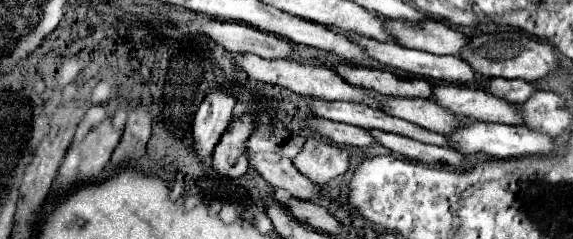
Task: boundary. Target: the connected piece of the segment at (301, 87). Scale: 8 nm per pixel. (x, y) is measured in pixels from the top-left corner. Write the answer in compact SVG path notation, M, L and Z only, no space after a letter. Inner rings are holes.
M232 54L232 58L254 80L280 84L284 88L290 88L296 94L302 94L302 96L314 96L314 98L322 98L322 100L328 100L328 102L348 100L348 102L360 102L360 104L368 104L368 106L378 106L378 102L380 102L378 94L374 94L366 88L358 88L354 84L344 82L342 76L338 76L334 70L330 70L326 66L294 62L294 60L264 60L264 58L258 58L254 54Z

